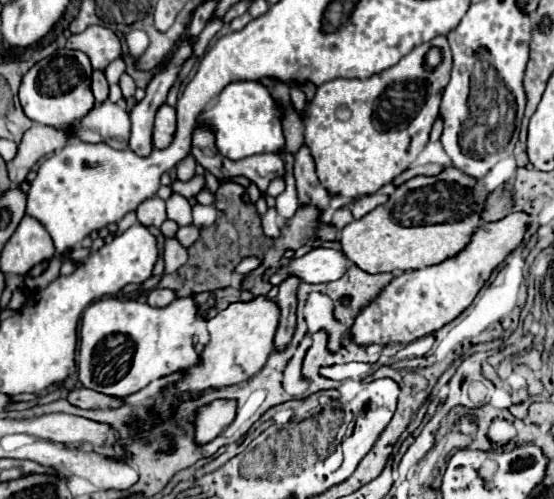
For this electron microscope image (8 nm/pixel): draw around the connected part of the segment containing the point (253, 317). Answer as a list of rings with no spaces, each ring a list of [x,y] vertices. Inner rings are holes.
[[[257,295],[251,301],[235,301],[227,309],[219,311],[207,321],[211,341],[201,353],[201,363],[187,371],[187,375],[175,385],[179,391],[187,391],[197,397],[201,391],[215,387],[227,387],[251,379],[267,361],[273,349],[273,337],[279,325],[279,307],[265,295]]]

